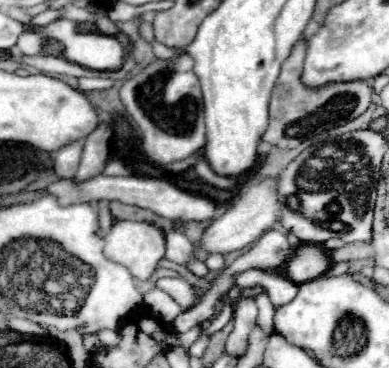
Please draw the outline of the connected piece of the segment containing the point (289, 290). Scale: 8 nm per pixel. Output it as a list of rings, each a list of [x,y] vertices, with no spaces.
[[[250,269],[250,271],[236,275],[236,285],[240,285],[242,289],[246,289],[246,287],[266,289],[274,307],[282,307],[282,305],[290,303],[298,293],[298,285],[292,283],[288,277],[274,275],[274,273],[262,271],[262,269]]]

